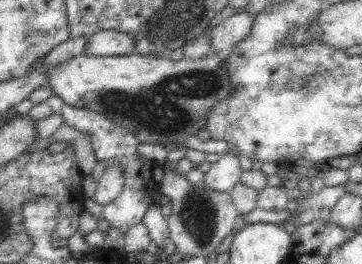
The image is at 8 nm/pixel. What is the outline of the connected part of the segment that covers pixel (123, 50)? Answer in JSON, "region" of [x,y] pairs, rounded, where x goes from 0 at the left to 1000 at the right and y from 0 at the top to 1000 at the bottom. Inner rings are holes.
{"region":[[[276,114],[240,140],[229,205],[240,212],[329,212],[365,205],[373,148],[362,133],[318,114]]]}

